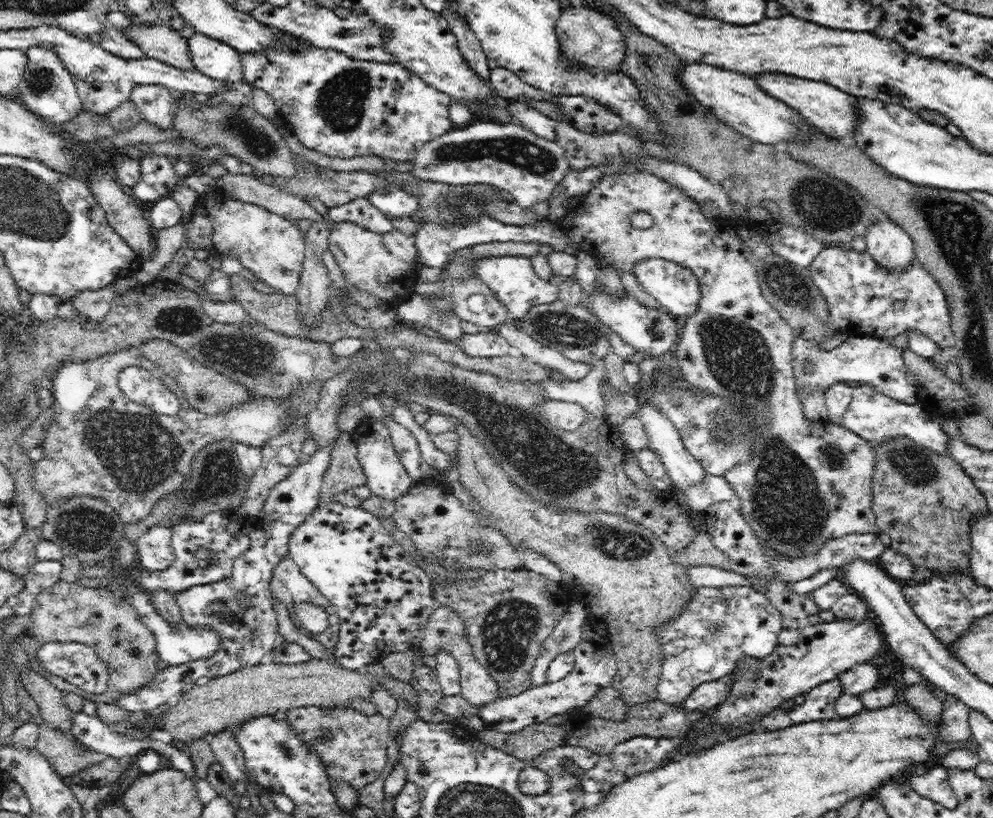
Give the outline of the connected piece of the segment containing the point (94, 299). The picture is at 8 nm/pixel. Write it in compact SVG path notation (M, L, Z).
M114 283L108 285L107 288L102 288L101 290L78 292L71 299L73 306L90 320L102 320L110 311L112 300L117 296Z

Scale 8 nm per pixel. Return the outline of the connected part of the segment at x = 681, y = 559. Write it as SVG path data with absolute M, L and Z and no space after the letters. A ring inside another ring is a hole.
M703 524L700 525L700 530L686 548L673 552L672 559L685 567L711 565L723 568L730 562L728 554L712 544L708 532L703 530Z

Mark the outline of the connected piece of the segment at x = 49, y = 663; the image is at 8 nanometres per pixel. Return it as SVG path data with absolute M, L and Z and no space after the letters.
M81 641L44 643L37 659L46 670L80 688L80 693L100 694L106 690L109 674L92 647Z

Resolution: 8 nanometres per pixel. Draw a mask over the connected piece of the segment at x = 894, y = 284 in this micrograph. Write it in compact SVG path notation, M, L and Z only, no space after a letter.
M824 245L808 268L829 309L826 325L841 334L887 339L901 332L916 330L931 338L940 349L955 346L945 295L937 280L922 265L913 262L904 271L888 271L880 267L867 251Z

